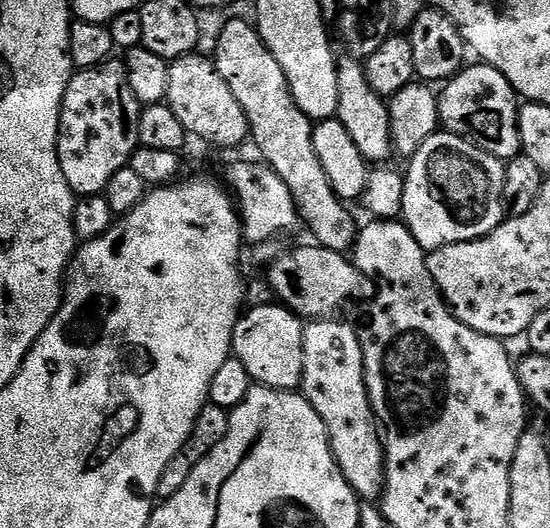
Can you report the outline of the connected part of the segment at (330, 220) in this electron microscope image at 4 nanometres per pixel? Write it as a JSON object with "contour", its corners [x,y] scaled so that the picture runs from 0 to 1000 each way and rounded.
{"contour":[[[422,36],[400,59],[393,74],[393,104],[389,117],[396,138],[415,157],[433,197],[453,231],[456,269],[465,269],[473,284],[471,299],[520,343],[527,366],[538,383],[551,424],[569,445],[573,458],[593,472],[607,472],[620,479],[642,473],[647,456],[651,424],[631,400],[627,379],[616,377],[593,335],[593,320],[585,320],[585,305],[578,305],[578,290],[571,290],[567,265],[569,227],[562,225],[535,191],[535,176],[527,176],[527,161],[520,153],[520,138],[513,138],[513,123],[498,116],[498,100],[484,93],[471,59],[456,42],[444,36]]]}

